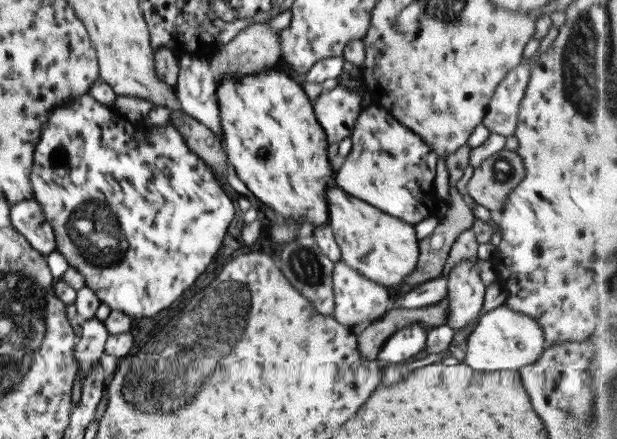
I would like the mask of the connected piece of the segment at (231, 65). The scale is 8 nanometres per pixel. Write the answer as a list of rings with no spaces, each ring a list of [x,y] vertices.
[[[268,22],[250,23],[226,44],[216,48],[213,54],[204,56],[206,62],[217,61],[213,77],[216,84],[222,80],[223,75],[247,75],[265,69],[276,67],[281,55],[280,32],[271,30]]]

